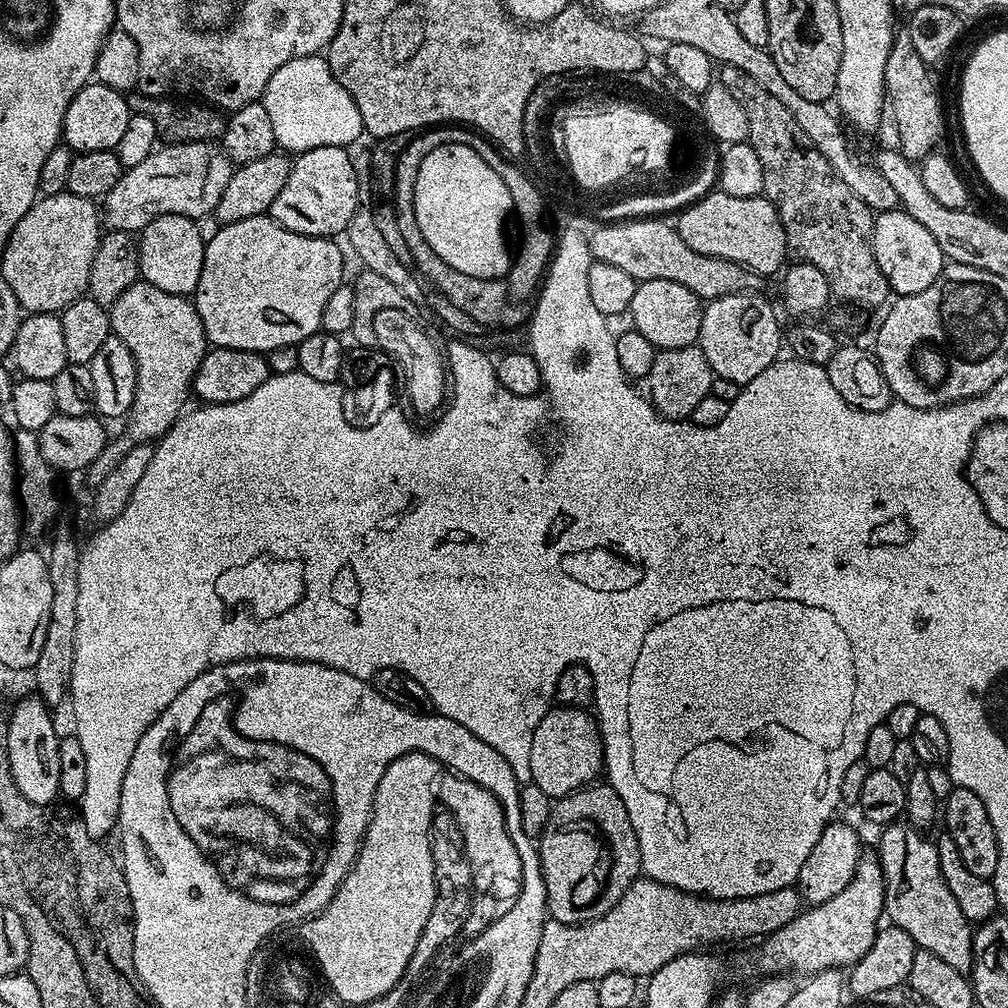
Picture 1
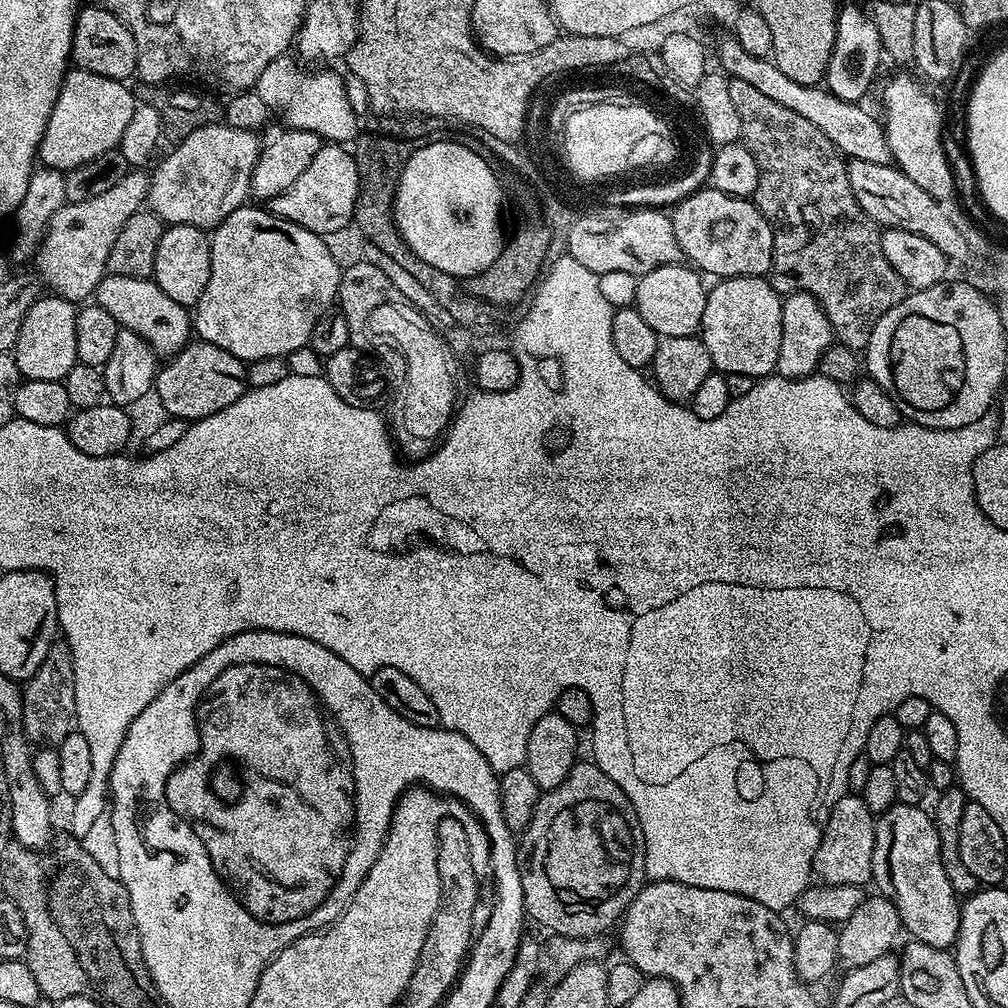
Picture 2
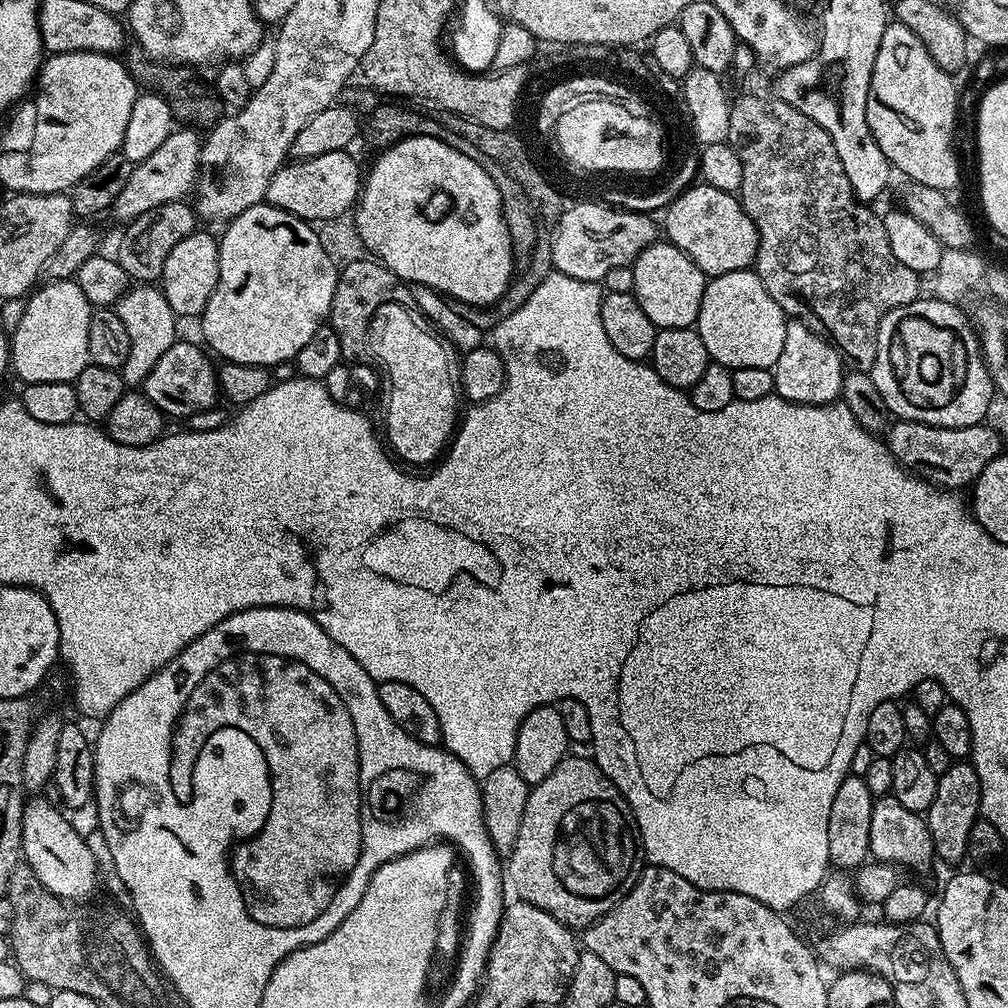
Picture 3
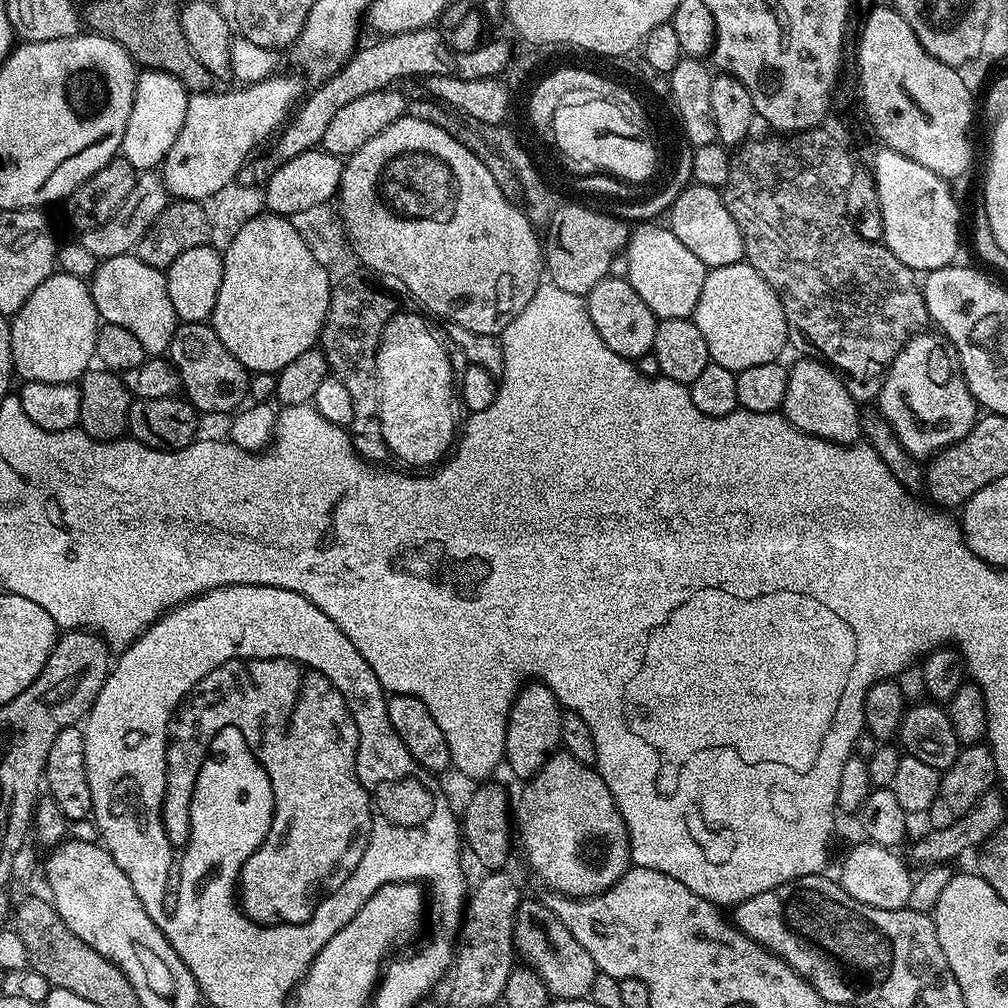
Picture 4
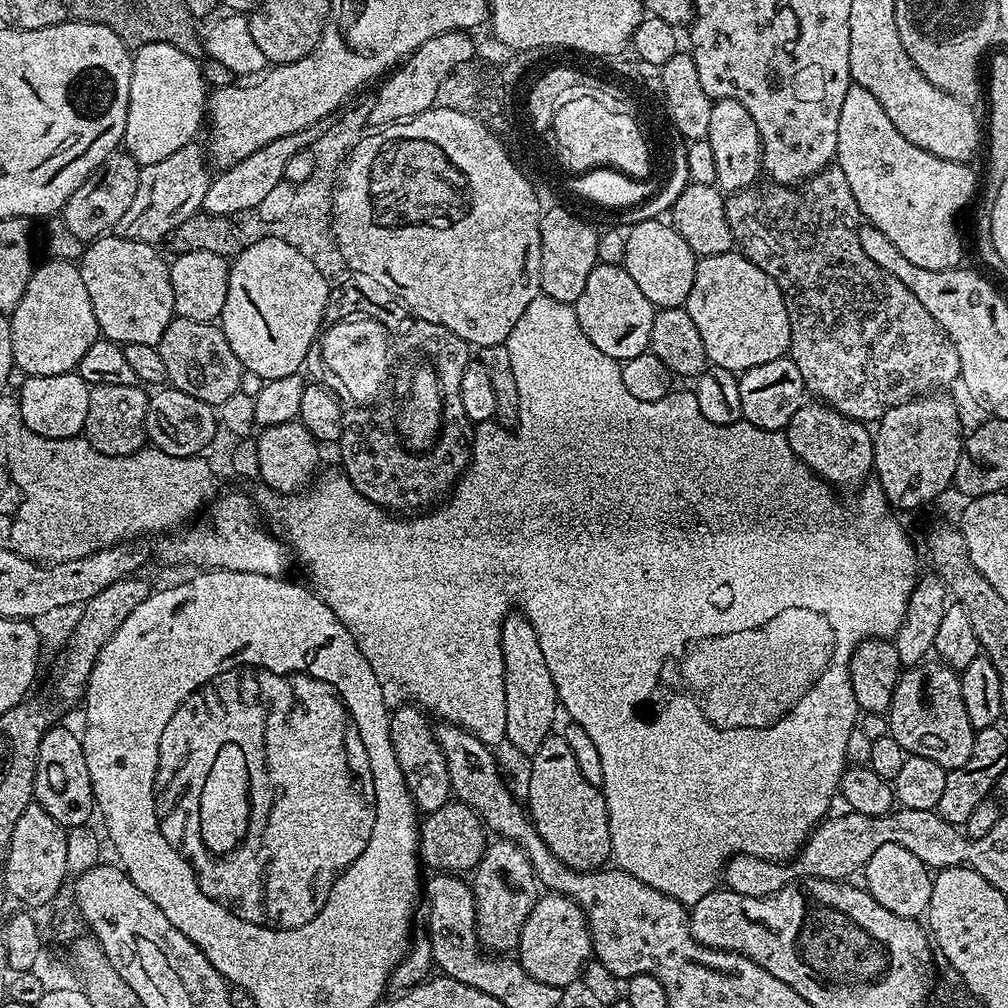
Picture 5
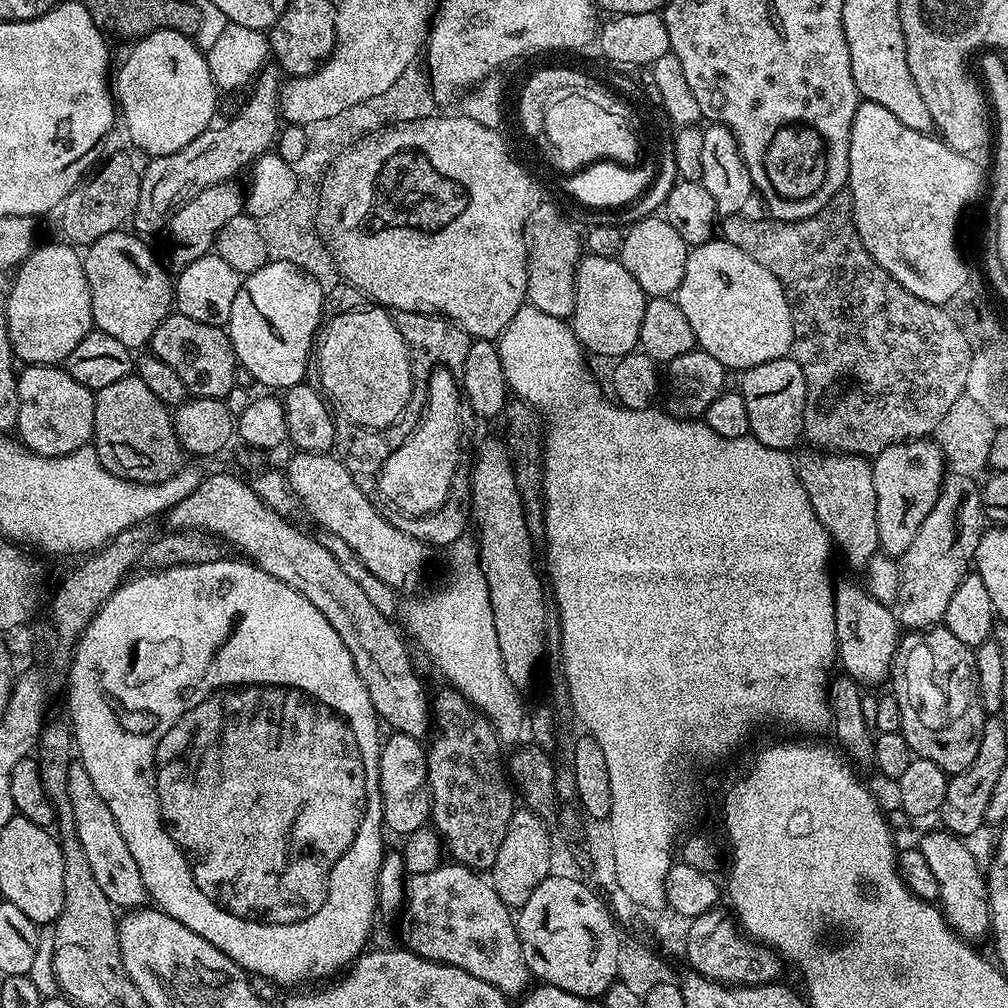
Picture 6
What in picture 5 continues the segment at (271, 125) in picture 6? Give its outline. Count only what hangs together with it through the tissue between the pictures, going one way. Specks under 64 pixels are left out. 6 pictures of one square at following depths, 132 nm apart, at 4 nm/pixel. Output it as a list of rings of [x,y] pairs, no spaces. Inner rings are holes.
[[[196,142],[187,144],[182,146],[182,150],[174,150],[174,154],[162,158],[162,162],[141,167],[134,202],[130,202],[126,214],[118,218],[115,235],[156,246],[159,240],[167,241],[176,227],[186,222],[186,218],[203,209],[210,179],[210,164],[205,149],[198,145]]]

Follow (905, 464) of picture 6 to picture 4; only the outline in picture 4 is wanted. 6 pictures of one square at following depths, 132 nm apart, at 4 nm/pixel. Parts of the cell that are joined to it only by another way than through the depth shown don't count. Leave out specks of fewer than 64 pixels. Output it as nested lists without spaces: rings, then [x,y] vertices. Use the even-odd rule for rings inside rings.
[[[921,330],[909,336],[901,346],[900,353],[888,367],[888,376],[878,397],[878,411],[884,415],[886,422],[890,422],[898,442],[902,442],[904,449],[917,458],[931,457],[944,448],[957,444],[975,426],[978,419],[978,405],[963,376],[956,345],[943,335],[928,331]]]

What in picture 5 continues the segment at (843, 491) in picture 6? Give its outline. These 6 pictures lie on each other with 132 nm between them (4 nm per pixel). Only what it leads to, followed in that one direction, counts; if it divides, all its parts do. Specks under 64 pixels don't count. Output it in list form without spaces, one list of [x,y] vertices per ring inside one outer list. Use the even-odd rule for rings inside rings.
[[[823,402],[812,403],[816,404],[801,404],[794,418],[790,418],[786,429],[790,450],[794,450],[796,457],[829,486],[841,484],[842,487],[848,488],[851,484],[863,485],[873,471],[873,433],[869,425],[852,420]]]

